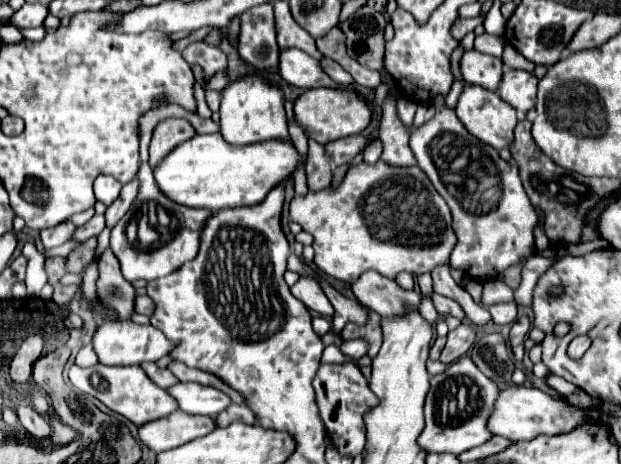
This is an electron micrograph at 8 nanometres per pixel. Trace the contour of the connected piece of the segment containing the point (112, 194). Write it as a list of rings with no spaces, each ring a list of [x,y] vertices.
[[[100,175],[100,177],[94,181],[96,199],[102,201],[104,205],[110,205],[110,203],[118,197],[120,187],[122,187],[122,183],[116,181],[112,175]]]

